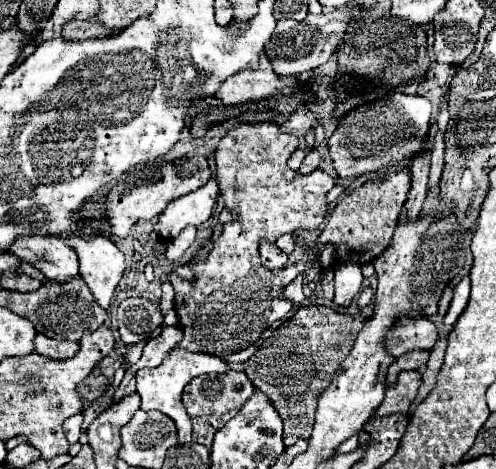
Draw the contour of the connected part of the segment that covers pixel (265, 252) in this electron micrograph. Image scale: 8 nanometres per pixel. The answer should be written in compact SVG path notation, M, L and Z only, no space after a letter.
M262 242L258 250L260 250L260 262L262 262L262 266L266 266L270 272L282 270L286 266L286 262L288 262L288 254L284 254L282 250L278 250L274 244Z

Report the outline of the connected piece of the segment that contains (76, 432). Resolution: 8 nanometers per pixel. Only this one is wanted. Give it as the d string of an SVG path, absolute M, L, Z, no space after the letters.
M82 414L70 416L70 418L64 422L64 434L66 434L70 446L76 444L78 438L80 438L80 424L82 424Z

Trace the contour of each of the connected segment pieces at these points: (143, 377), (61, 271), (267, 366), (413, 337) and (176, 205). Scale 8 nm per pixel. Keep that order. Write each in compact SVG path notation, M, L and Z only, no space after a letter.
M172 350L164 362L156 368L144 368L144 370L138 370L136 372L136 382L138 382L138 394L142 398L142 404L140 408L142 410L158 410L166 416L170 416L176 424L176 430L178 430L178 442L182 444L190 444L192 438L192 424L190 424L190 418L182 406L182 390L184 386L200 376L200 374L223 374L228 370L228 364L222 360L222 358L216 358L216 356L210 356L210 354L198 354L198 352L186 352L186 350Z
M48 236L18 238L10 246L10 252L16 254L22 262L34 262L34 266L38 266L42 274L50 280L70 282L70 278L80 276L78 256L60 238L48 238Z
M300 306L292 318L288 318L256 352L244 362L244 372L252 380L256 388L268 394L274 408L284 420L284 444L290 446L300 438L310 438L312 424L314 424L314 412L318 398L326 386L330 386L332 376L340 370L342 360L348 356L350 348L356 342L358 332L366 324L368 318L362 314L350 316L348 312L336 312L328 306Z
M398 318L384 338L388 354L402 356L410 350L432 350L438 340L438 330L428 318Z
M210 178L198 190L180 196L178 200L170 202L168 208L160 214L154 231L159 238L170 240L176 238L186 226L202 224L212 216L212 210L218 202L218 184L216 178Z

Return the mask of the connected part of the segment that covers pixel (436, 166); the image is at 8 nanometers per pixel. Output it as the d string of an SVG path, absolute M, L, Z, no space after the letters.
M438 131L435 136L435 146L431 152L431 169L429 175L429 188L428 188L429 192L439 184L442 170L444 167L444 153L445 153L444 134L441 131Z

